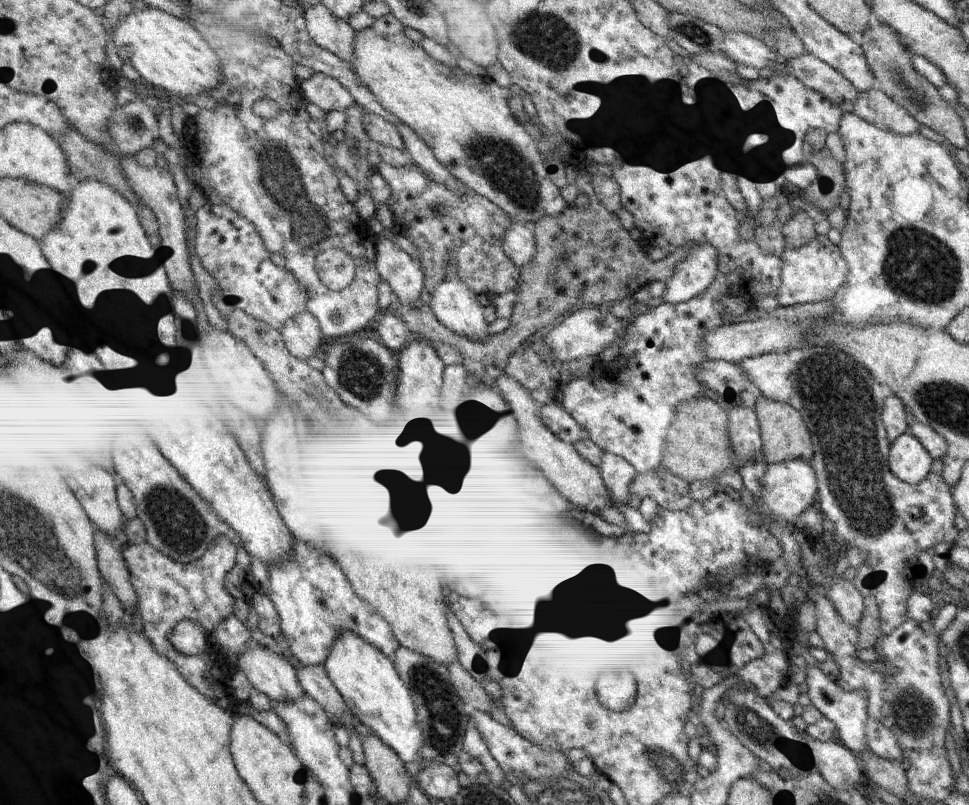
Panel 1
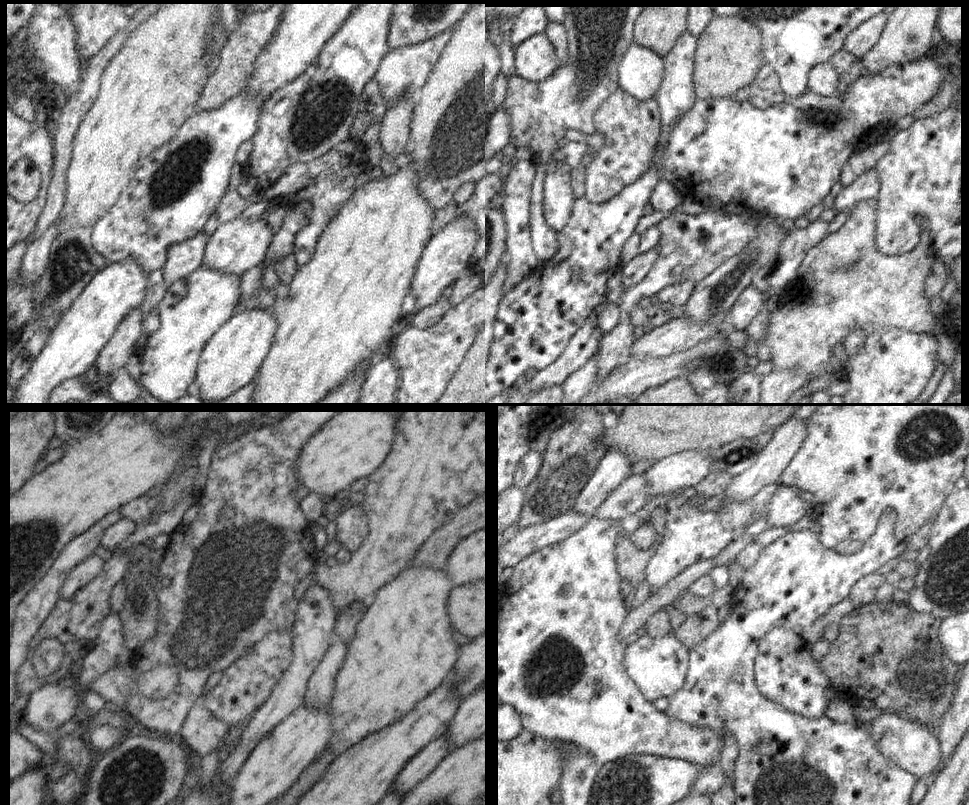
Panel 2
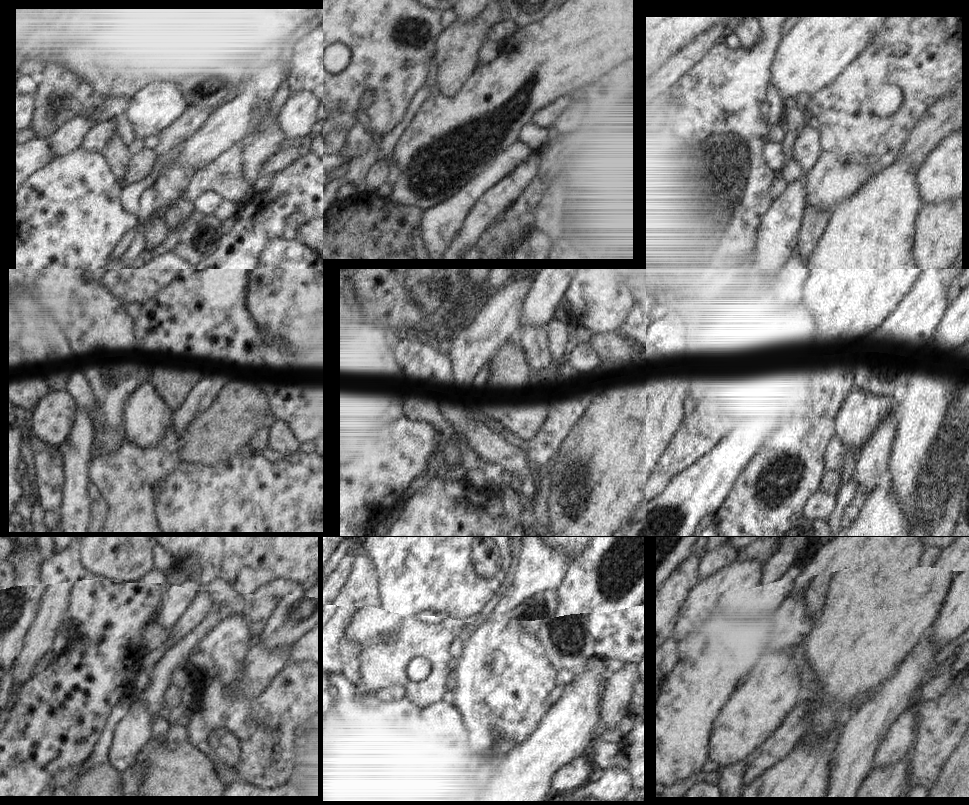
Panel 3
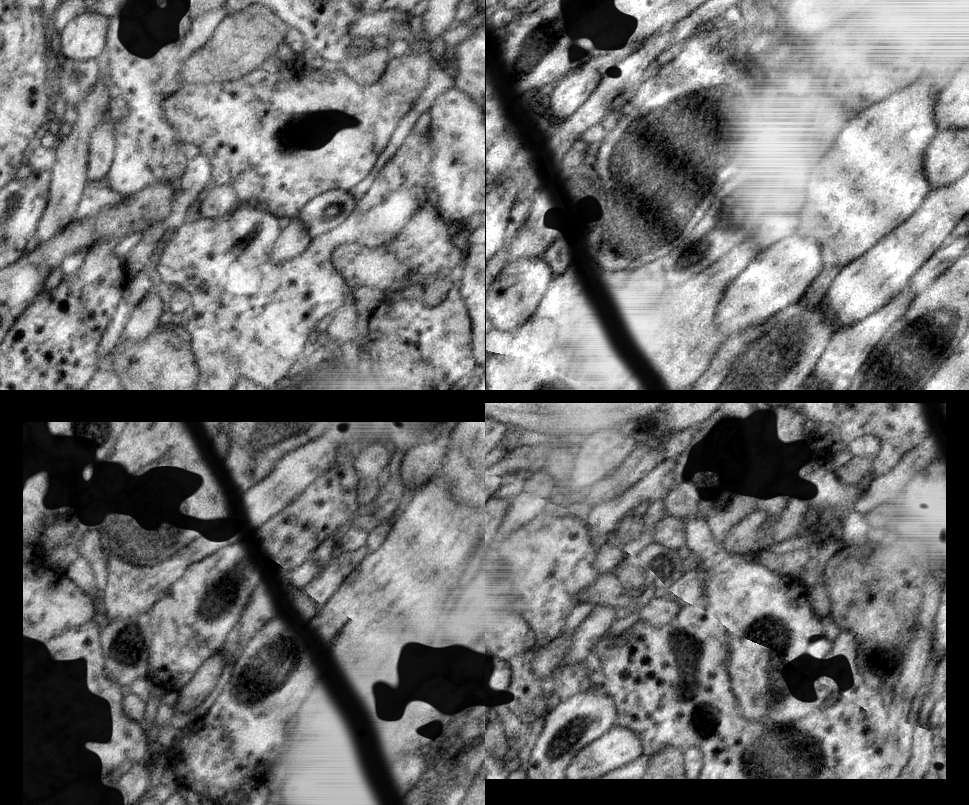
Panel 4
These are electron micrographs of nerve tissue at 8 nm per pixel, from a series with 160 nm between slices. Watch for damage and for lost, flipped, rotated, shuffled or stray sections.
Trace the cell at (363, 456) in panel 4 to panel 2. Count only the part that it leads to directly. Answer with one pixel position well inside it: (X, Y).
(405, 71)

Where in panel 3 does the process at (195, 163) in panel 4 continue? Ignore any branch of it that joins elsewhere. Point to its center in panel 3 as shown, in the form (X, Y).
(178, 599)

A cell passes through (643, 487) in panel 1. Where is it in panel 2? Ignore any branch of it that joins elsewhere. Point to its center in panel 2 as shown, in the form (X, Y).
(766, 93)

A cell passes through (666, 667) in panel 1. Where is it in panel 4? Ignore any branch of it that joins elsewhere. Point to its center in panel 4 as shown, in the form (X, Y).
(423, 250)

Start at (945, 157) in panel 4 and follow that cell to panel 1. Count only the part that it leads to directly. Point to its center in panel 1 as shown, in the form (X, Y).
(34, 211)

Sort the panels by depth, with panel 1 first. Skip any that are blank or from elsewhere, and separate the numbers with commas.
1, 2, 3, 4

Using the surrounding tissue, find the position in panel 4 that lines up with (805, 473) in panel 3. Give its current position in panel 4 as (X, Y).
(331, 522)

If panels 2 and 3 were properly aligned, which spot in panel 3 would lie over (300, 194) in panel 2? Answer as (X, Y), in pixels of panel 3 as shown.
(770, 566)

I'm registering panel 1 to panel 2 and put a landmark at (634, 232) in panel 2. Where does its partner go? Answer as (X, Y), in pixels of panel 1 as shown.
(810, 628)

